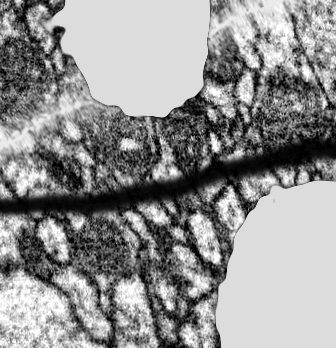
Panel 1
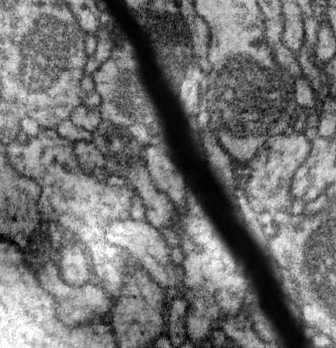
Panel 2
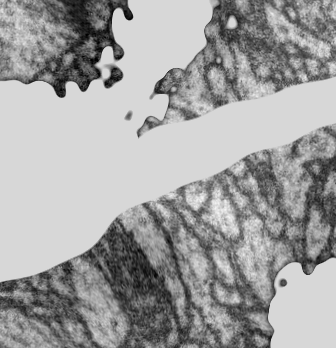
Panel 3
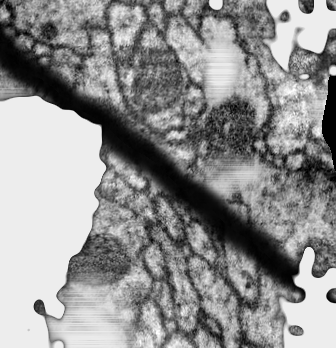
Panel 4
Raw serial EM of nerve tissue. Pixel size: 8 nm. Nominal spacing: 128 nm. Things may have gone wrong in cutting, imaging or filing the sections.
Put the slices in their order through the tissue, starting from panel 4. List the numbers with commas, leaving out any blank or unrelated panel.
4, 1, 2, 3

